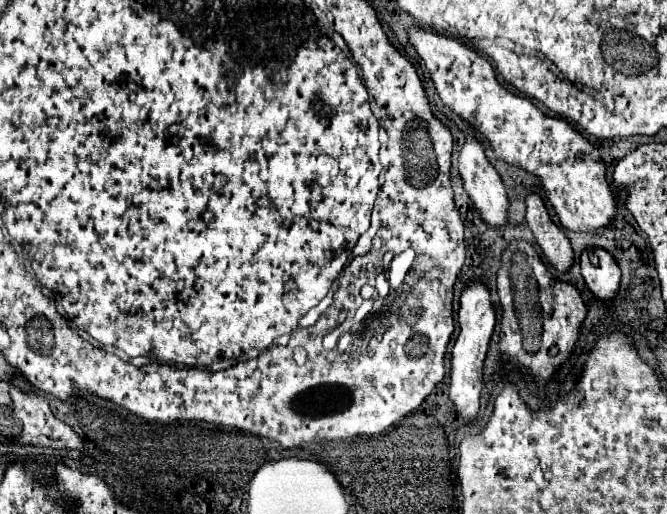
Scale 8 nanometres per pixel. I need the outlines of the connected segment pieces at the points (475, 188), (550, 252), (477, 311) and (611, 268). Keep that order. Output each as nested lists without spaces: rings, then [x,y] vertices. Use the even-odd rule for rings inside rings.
[[[474,135],[466,137],[464,147],[460,149],[458,169],[460,169],[462,181],[464,181],[464,189],[470,195],[470,199],[474,201],[474,205],[480,211],[482,219],[488,225],[494,225],[494,227],[504,225],[506,223],[506,211],[508,211],[508,197],[506,197],[506,191],[504,191],[504,183],[502,183],[498,171],[494,169],[494,165],[486,159],[484,147],[482,147],[482,143]]]
[[[536,193],[526,195],[526,223],[532,229],[534,239],[542,247],[546,259],[558,271],[566,271],[574,261],[570,241],[564,231],[550,219],[544,201]]]
[[[470,281],[460,295],[460,309],[458,309],[460,335],[452,347],[452,379],[450,379],[450,399],[454,401],[456,409],[466,421],[476,419],[480,407],[478,399],[482,389],[482,365],[488,353],[494,323],[496,323],[496,311],[492,305],[490,289],[482,281]]]
[[[584,249],[580,255],[580,267],[582,277],[596,299],[606,301],[616,295],[620,285],[620,267],[606,249]]]

